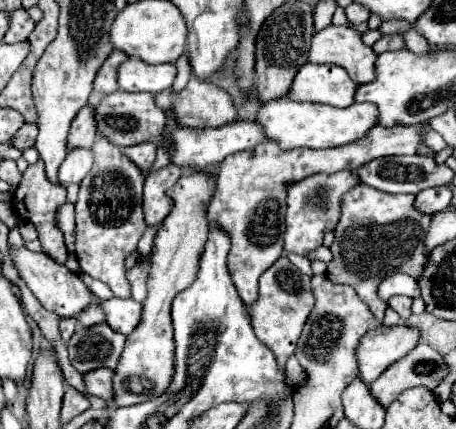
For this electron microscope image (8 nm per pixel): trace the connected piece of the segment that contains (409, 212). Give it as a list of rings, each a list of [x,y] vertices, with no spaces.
[[[355,185],[341,199],[341,219],[335,227],[335,241],[331,245],[333,259],[327,265],[327,277],[333,283],[351,285],[363,303],[371,309],[377,319],[383,319],[387,303],[379,299],[377,285],[381,279],[395,271],[409,273],[419,279],[427,257],[425,257],[425,235],[431,217],[415,209],[415,195],[389,195],[369,189],[369,185]]]

